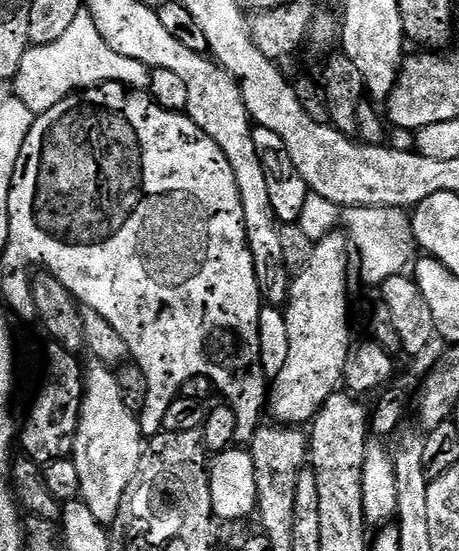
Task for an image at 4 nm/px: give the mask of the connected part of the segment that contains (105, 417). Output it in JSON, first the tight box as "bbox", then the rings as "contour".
{"bbox":[70,361,145,526],"contour":[[[90,361],[88,368],[85,367],[84,375],[82,378],[82,397],[78,406],[77,425],[75,446],[73,448],[70,459],[74,462],[74,466],[78,466],[78,480],[80,482],[80,494],[79,499],[84,501],[86,506],[90,506],[90,514],[94,514],[94,518],[98,518],[98,522],[105,526],[115,525],[116,515],[120,509],[120,503],[122,502],[122,494],[126,494],[126,486],[130,486],[130,478],[134,478],[134,470],[138,470],[138,462],[140,461],[141,454],[144,452],[145,439],[141,434],[141,426],[139,417],[126,406],[120,386],[117,378],[111,373],[112,370],[105,364],[101,364],[100,361]]]}

